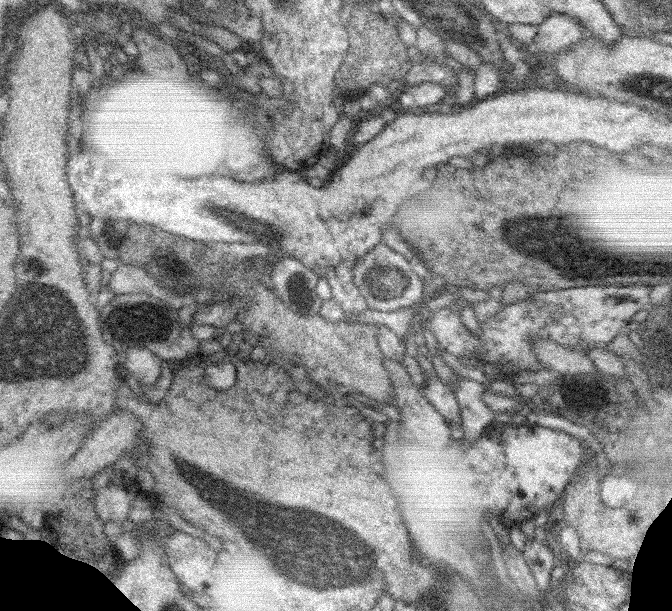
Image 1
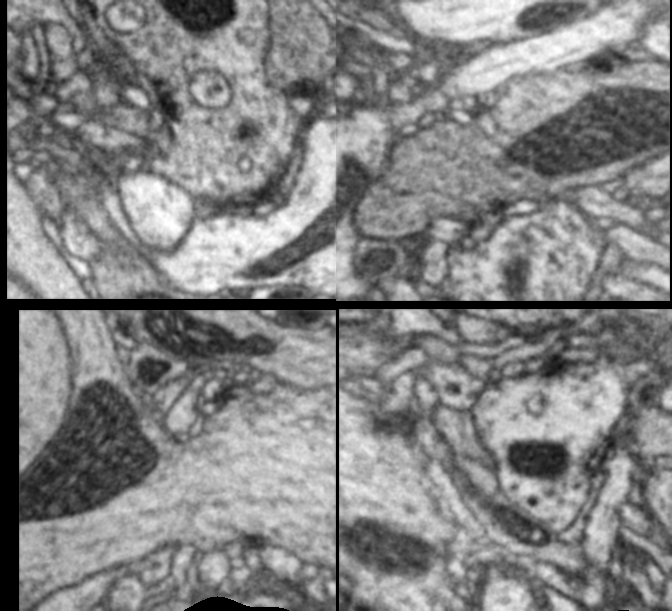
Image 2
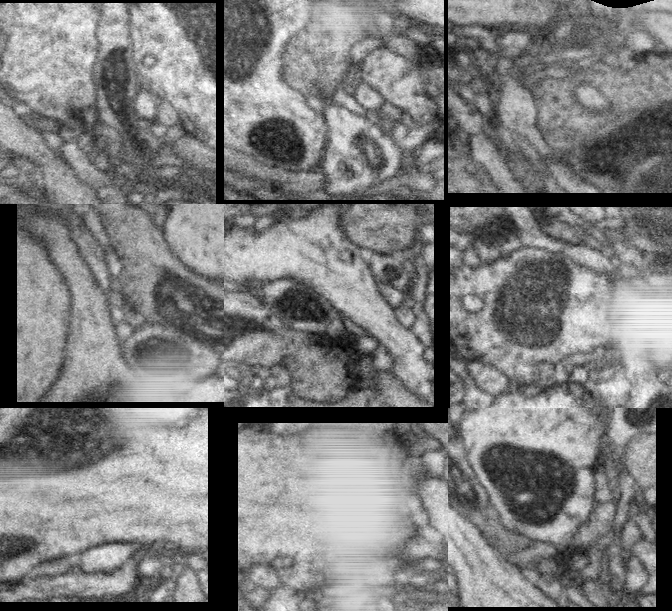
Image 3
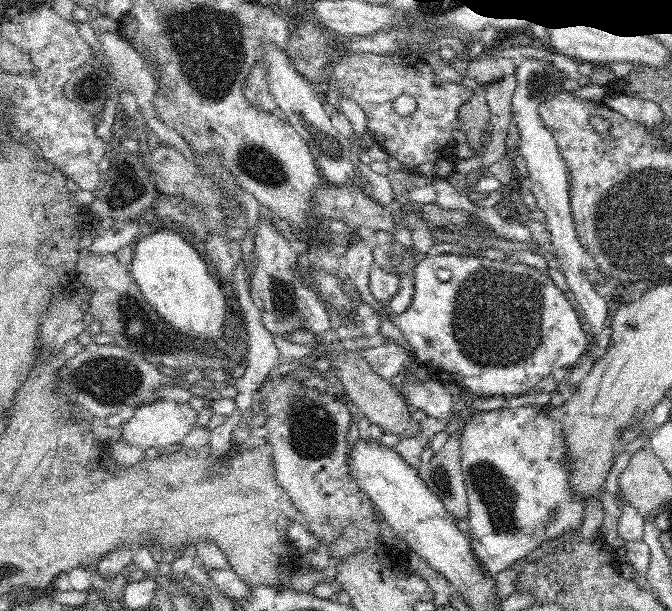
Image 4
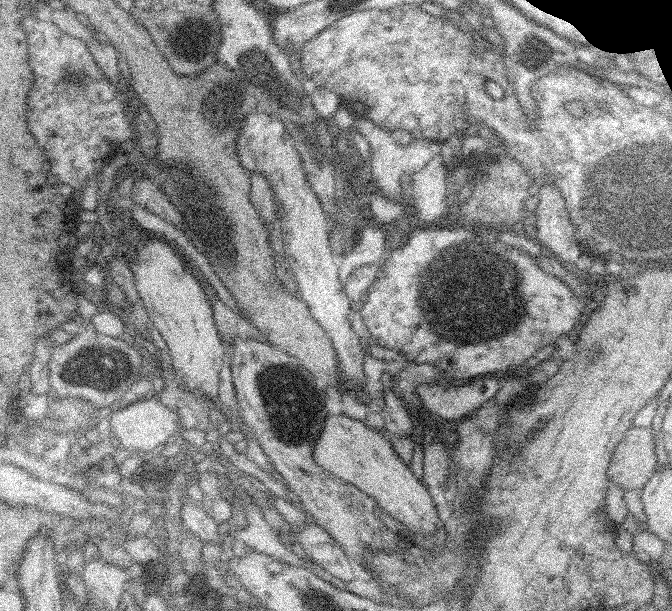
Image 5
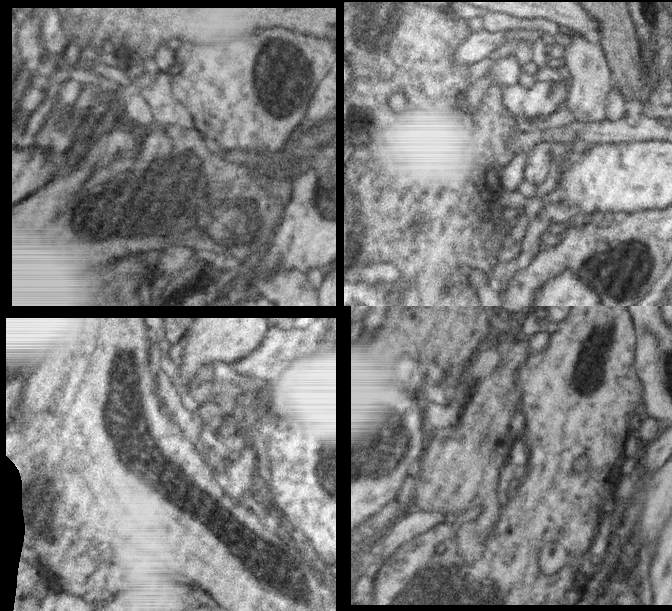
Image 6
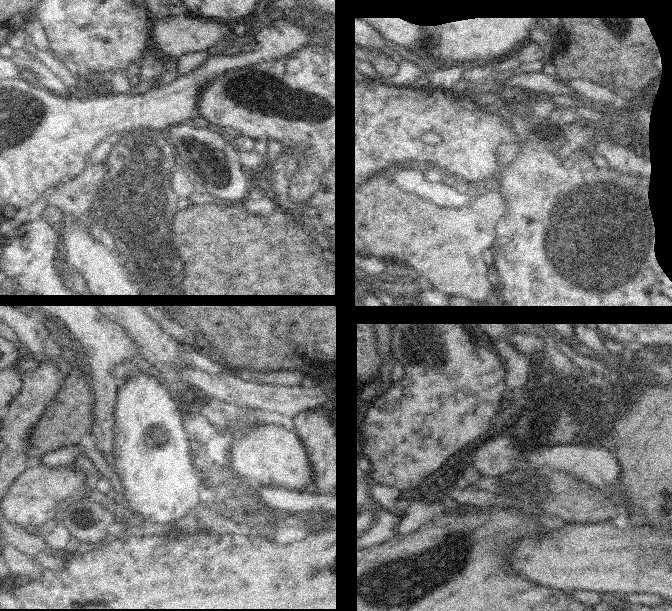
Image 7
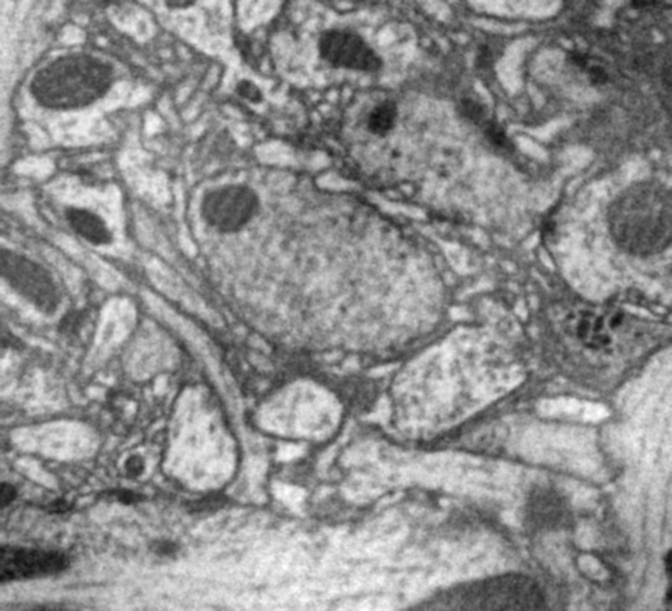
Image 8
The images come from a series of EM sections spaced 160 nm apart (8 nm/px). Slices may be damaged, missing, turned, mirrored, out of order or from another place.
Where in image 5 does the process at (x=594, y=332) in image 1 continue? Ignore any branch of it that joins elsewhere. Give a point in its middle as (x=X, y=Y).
(x=477, y=309)

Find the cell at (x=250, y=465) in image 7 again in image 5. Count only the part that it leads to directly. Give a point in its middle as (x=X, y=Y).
(x=365, y=459)

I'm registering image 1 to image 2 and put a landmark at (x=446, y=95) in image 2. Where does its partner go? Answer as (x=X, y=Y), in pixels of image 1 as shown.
(x=503, y=133)

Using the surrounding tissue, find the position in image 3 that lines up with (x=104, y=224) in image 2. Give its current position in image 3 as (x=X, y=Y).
(x=141, y=229)

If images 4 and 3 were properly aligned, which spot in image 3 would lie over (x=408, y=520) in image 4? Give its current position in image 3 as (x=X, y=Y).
(x=442, y=521)

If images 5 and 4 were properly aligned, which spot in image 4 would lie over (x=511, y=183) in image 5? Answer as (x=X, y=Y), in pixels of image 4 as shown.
(x=522, y=214)

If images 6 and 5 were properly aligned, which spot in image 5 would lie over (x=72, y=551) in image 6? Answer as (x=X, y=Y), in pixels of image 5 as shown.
(x=569, y=580)

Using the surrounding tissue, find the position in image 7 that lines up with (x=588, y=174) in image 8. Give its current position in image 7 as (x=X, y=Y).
(x=537, y=201)

